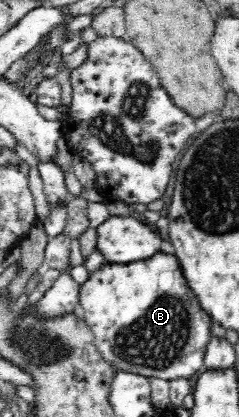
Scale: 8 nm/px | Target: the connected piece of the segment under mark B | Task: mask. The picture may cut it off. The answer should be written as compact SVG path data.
M158 252L147 260L126 265L106 262L81 284L79 298L80 315L93 331L94 343L102 357L117 370L174 381L191 378L203 366L213 322L185 284L175 255Z

